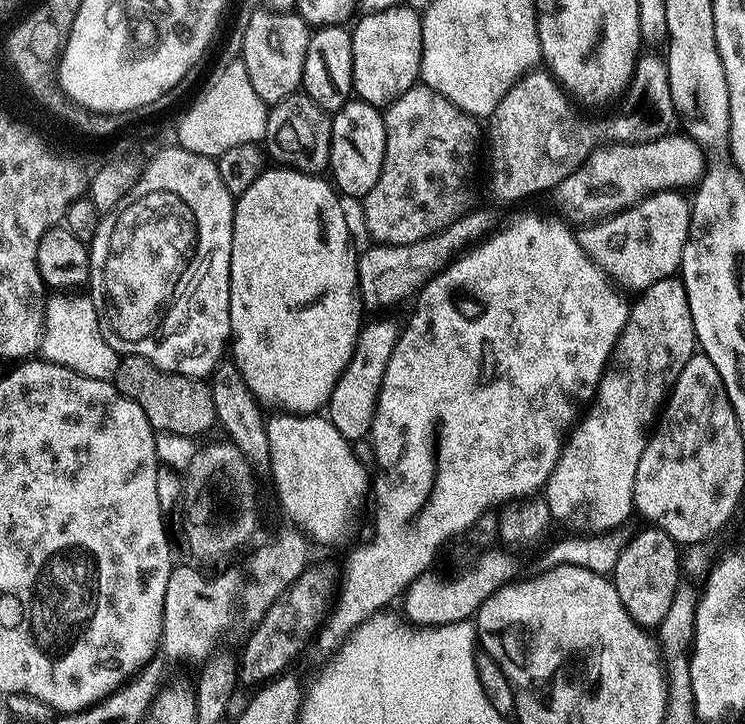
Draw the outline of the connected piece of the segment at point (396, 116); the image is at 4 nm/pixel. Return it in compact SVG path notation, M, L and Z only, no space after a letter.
M417 86L406 90L402 98L388 105L383 113L386 130L386 150L382 162L382 174L374 190L362 197L364 204L364 224L371 238L378 244L413 244L425 240L433 232L448 227L454 219L452 207L460 192L460 180L468 176L472 164L472 151L476 148L476 124L473 117L455 108L446 98L442 98L432 88Z

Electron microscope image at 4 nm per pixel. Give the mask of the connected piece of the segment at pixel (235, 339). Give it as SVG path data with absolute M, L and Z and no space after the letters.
M268 166L250 185L250 190L235 197L232 209L232 245L230 246L230 356L237 370L246 378L246 386L261 402L273 400L277 409L293 414L316 414L327 405L330 394L346 366L350 354L354 354L356 339L362 327L360 312L362 305L356 290L357 253L352 253L352 240L348 237L348 220L344 217L344 208L337 189L327 179L310 172L299 172L296 168Z

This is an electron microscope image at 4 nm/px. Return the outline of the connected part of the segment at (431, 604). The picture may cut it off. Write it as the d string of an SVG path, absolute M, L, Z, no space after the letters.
M496 551L484 552L475 564L456 574L460 576L454 577L453 580L443 580L440 576L425 574L410 582L410 586L402 594L404 616L409 621L404 620L409 625L421 628L437 628L443 624L472 620L482 602L486 602L486 598L490 598L499 588L505 588L517 579L515 558L507 556L512 555L507 551Z

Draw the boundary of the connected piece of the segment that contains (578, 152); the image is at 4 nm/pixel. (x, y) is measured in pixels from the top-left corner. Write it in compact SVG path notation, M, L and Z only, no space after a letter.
M641 55L632 71L632 80L622 93L619 101L620 109L609 120L595 124L592 120L584 120L580 112L572 105L573 97L562 87L559 80L547 70L531 70L524 73L520 80L506 90L502 102L494 110L492 116L487 117L488 124L488 188L496 200L505 200L512 204L515 200L524 200L527 196L536 196L539 192L559 189L563 182L597 147L598 142L605 136L608 142L639 142L642 140L656 140L659 136L669 135L671 124L676 120L674 102L670 98L670 78L668 66L663 55Z

